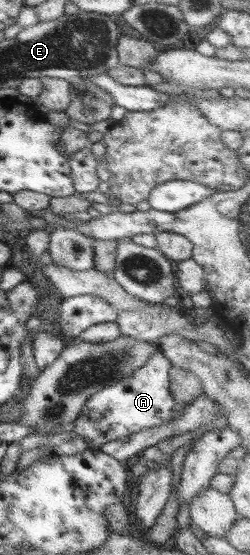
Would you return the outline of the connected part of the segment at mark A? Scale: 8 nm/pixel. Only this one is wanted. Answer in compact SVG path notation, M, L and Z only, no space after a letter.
M160 350L154 351L146 360L146 364L136 369L129 377L90 395L82 405L76 420L72 422L72 432L88 441L92 445L91 449L96 450L106 441L126 438L126 435L132 435L137 431L164 426L179 417L183 407L177 405L169 391L170 367L163 353Z

